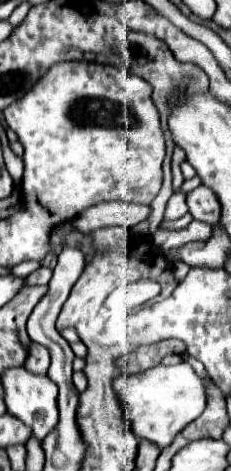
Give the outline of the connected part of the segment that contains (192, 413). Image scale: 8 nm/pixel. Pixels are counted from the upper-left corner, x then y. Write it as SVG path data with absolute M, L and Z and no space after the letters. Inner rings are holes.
M182 361L178 365L156 365L144 373L122 375L114 383L122 407L126 411L126 419L130 419L130 427L136 437L144 437L160 447L166 447L174 441L174 437L192 423L206 407L206 389L202 379L194 373L192 365Z

